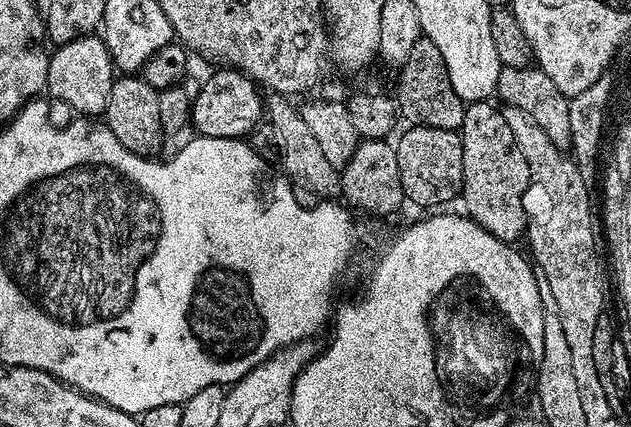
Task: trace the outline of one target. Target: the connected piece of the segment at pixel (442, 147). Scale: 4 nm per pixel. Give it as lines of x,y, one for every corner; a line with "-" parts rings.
415,125
406,128
406,130
406,133
398,141
395,141
397,158
399,159
399,179
403,183
406,202
412,203
414,201
417,205
441,205
437,207
445,207
448,206
445,205
448,201
458,200
461,197
461,188
463,187
463,143
461,142
460,132
451,129
440,129
439,127
423,127
422,125

